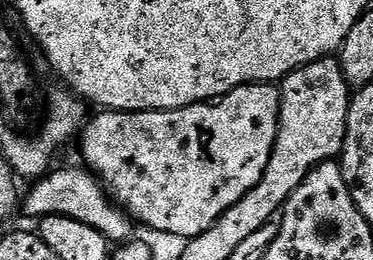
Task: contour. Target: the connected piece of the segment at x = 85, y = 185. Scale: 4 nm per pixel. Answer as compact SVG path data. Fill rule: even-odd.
M54 169L48 176L34 181L29 195L23 198L23 210L40 220L49 214L58 214L70 217L71 220L82 221L83 224L95 228L107 238L110 243L124 244L134 237L134 223L130 221L124 210L118 208L105 193L100 181L88 169L57 170Z

